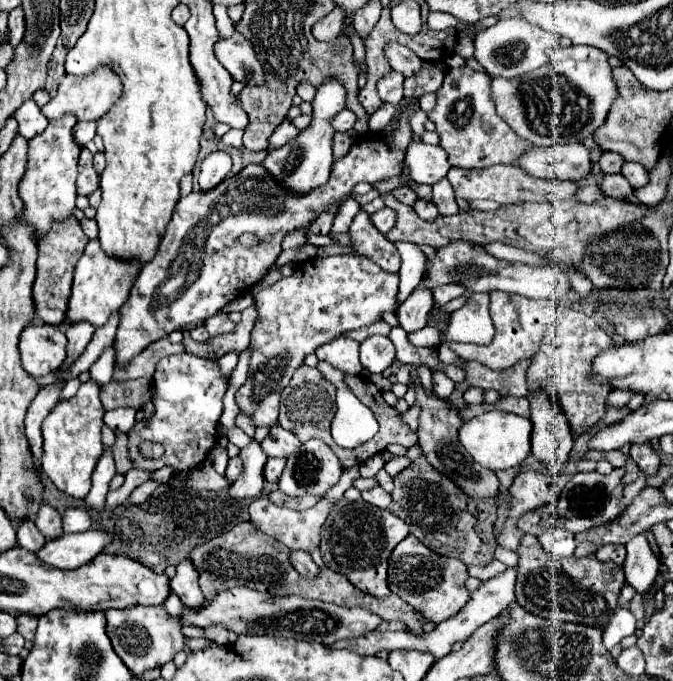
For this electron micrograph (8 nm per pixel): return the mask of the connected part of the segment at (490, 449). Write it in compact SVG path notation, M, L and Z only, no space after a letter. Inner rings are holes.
M494 409L464 421L462 427L458 429L458 439L476 463L480 463L486 469L500 471L516 467L526 459L526 455L530 453L530 433L532 433L530 419Z

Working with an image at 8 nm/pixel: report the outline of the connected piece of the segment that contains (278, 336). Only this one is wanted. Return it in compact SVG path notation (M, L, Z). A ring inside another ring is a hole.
M334 255L334 257L316 257L308 263L300 263L290 277L280 279L268 289L256 293L258 303L258 321L252 329L252 363L246 383L236 393L236 403L244 415L254 421L254 427L272 427L278 423L278 399L282 389L290 383L294 371L302 365L308 353L314 353L322 343L338 337L344 331L360 329L374 323L386 311L396 311L396 293L398 293L398 275L386 273L374 261L360 255Z

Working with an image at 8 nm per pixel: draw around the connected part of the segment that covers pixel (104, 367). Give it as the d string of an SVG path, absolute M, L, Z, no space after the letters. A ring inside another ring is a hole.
M110 347L110 349L106 349L106 351L98 357L98 361L90 367L90 379L92 379L94 383L98 383L98 387L102 389L106 383L112 381L112 373L114 373L114 351L112 351L112 347Z

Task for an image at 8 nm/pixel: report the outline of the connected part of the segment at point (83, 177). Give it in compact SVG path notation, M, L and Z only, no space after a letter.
M82 149L80 153L80 175L78 175L78 195L90 195L92 191L98 189L98 179L100 175L96 173L92 165L92 153L88 149Z

